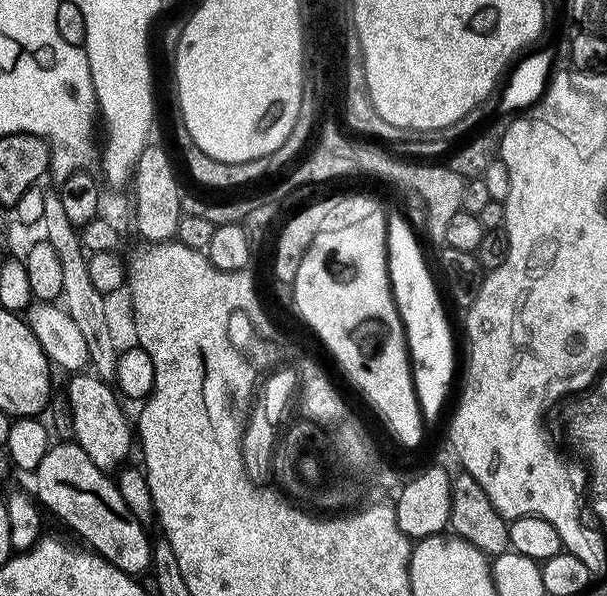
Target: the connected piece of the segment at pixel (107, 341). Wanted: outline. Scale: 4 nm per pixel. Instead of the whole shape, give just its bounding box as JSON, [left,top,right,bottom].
[41,189,119,382]

